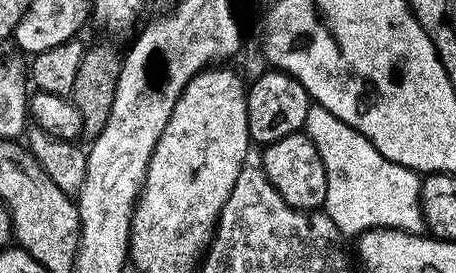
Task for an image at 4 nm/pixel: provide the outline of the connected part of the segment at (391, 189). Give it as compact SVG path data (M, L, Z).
M349 128L349 167L345 163L347 161L339 161L339 157L324 161L328 189L323 211L339 227L342 236L356 238L374 229L398 229L414 235L424 230L420 174L391 163L353 128Z

